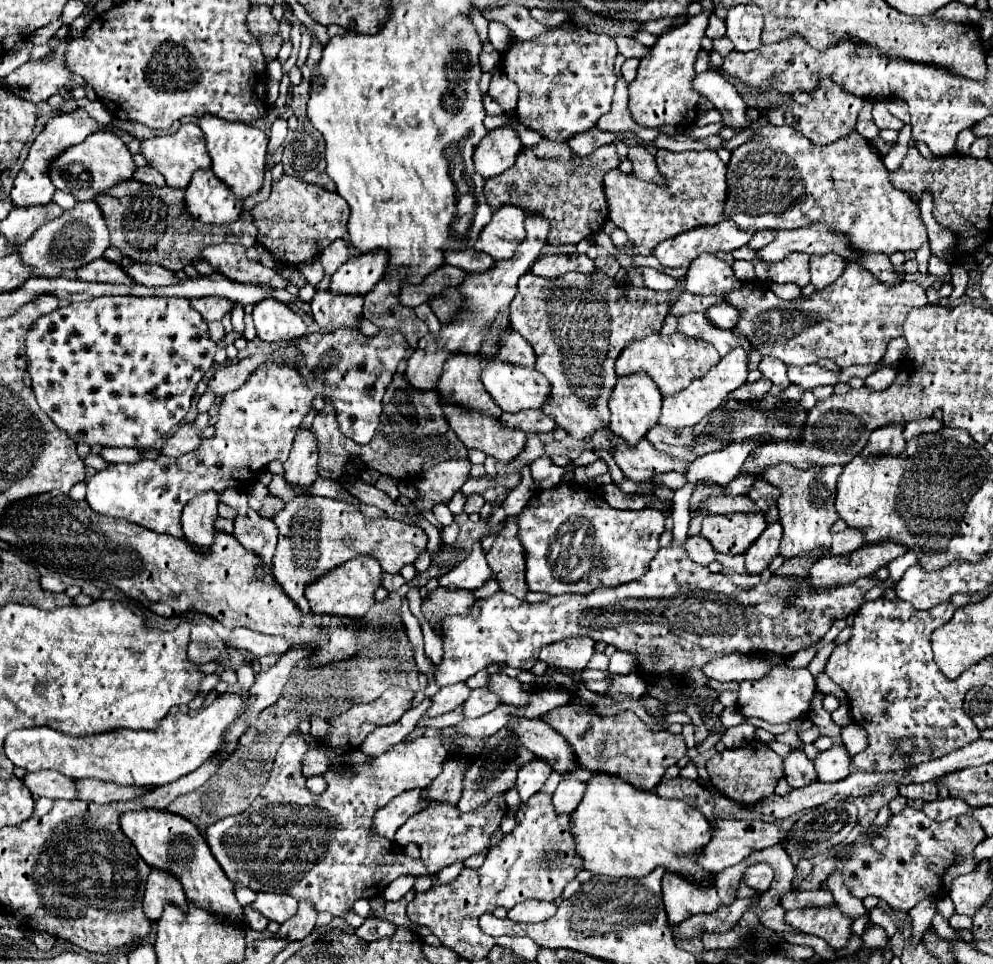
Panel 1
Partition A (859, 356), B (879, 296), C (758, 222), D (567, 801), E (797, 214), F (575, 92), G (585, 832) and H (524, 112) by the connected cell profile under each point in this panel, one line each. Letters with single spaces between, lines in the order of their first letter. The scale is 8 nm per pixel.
A B
C E
D
F H
G

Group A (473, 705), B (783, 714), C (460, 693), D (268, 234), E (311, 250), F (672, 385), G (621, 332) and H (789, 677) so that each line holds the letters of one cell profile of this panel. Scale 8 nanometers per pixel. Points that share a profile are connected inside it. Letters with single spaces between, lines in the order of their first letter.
A
B H
C
D E
F
G

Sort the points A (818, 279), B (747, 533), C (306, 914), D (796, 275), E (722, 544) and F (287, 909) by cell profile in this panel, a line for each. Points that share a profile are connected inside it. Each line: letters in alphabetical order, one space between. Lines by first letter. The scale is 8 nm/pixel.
A
B E
C
D
F

